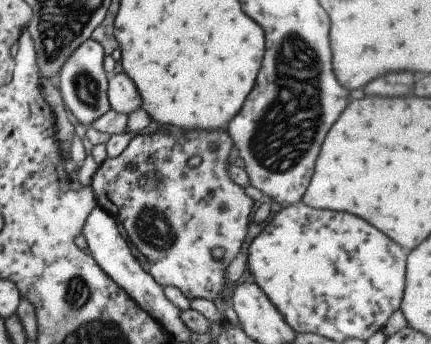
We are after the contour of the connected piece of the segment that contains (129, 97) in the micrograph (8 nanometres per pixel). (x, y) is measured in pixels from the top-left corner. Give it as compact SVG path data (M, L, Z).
M125 71L110 75L108 79L108 99L111 109L127 115L139 110L142 103L137 85L132 78L125 74Z

